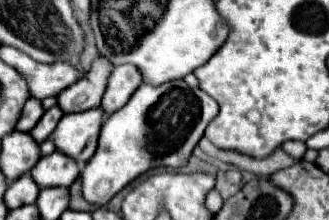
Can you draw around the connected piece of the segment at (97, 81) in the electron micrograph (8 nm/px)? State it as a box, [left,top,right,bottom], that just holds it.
[59,56,113,114]

